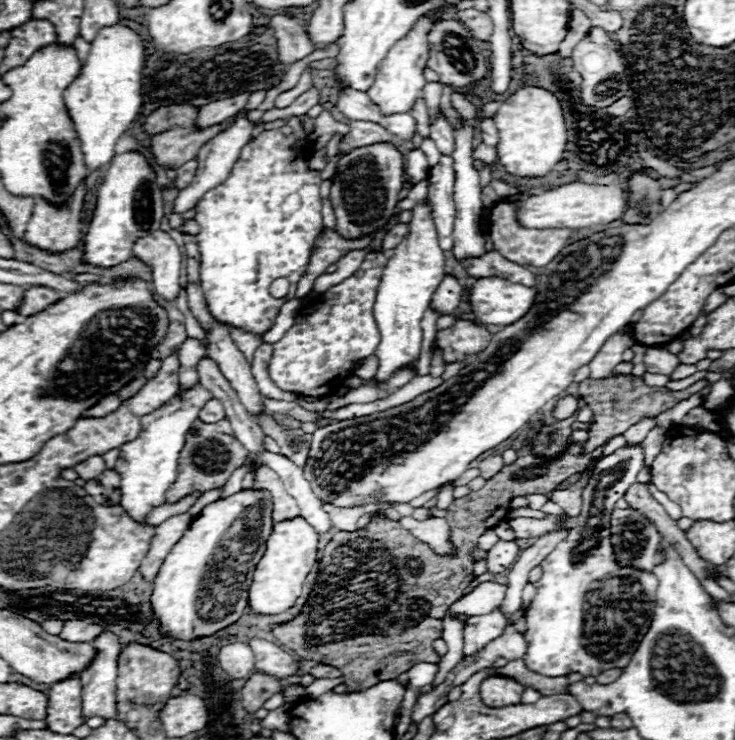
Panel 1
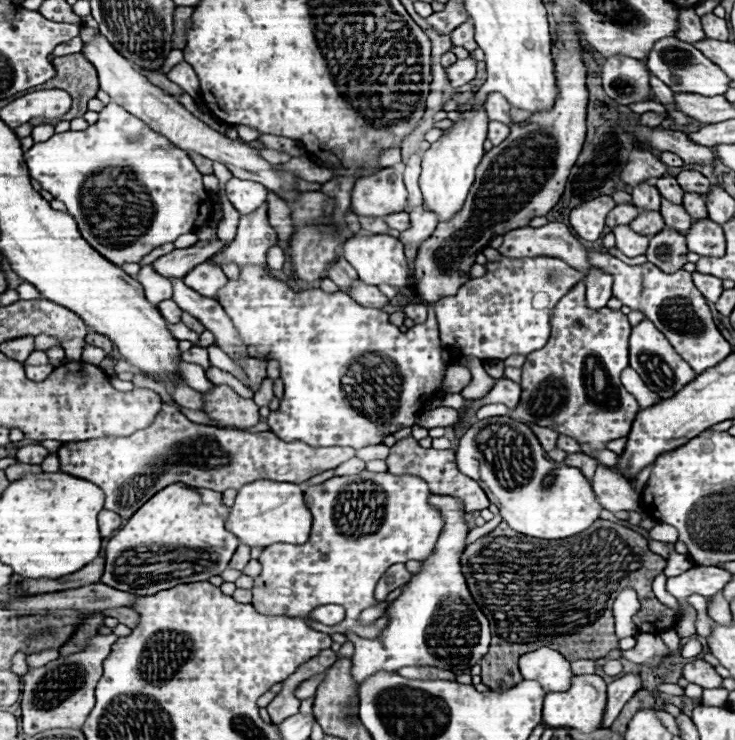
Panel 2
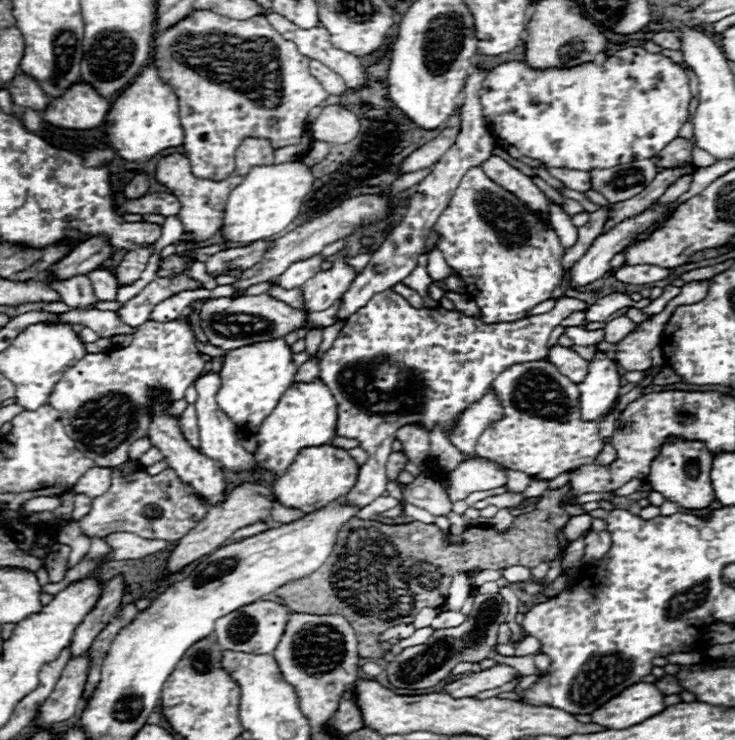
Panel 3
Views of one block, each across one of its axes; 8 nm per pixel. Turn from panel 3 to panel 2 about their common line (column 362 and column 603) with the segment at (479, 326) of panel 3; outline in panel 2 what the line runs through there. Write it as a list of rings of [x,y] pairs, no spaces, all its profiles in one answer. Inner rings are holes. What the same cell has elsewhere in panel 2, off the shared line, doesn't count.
[[[584,282],[576,284],[572,292],[564,296],[554,308],[552,314],[552,336],[544,348],[526,356],[522,366],[522,396],[510,416],[522,422],[538,424],[544,428],[552,428],[558,434],[566,434],[574,438],[580,446],[588,444],[590,448],[602,450],[614,438],[628,435],[632,422],[640,410],[634,396],[630,396],[620,384],[620,372],[628,366],[628,336],[632,326],[628,324],[626,314],[620,310],[592,310],[586,306],[586,286]],[[598,462],[596,474],[592,478],[592,488],[602,508],[610,512],[640,510],[640,496],[632,492],[630,482],[610,466]]]

